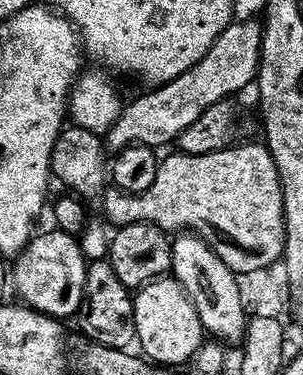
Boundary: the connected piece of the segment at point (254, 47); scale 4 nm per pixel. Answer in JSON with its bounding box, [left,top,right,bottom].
[105,20,263,152]

